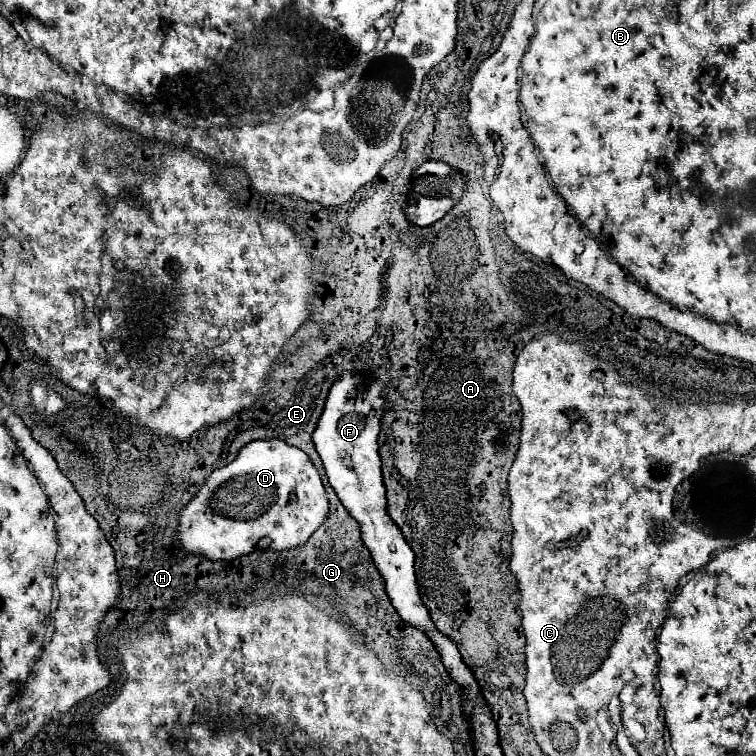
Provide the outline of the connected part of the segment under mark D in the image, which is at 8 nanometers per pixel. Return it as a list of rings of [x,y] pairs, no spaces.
[[[275,438],[253,440],[241,448],[239,456],[231,464],[215,470],[207,478],[199,494],[181,512],[177,536],[187,552],[203,554],[211,560],[235,560],[239,556],[249,554],[261,538],[271,540],[271,550],[289,550],[303,546],[309,536],[325,522],[327,512],[329,500],[325,496],[321,476],[303,450]]]

